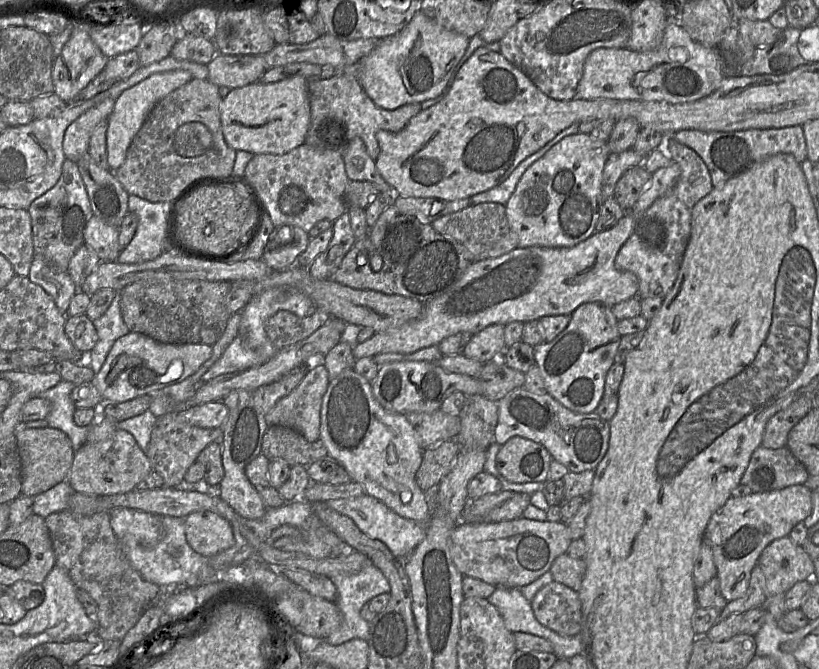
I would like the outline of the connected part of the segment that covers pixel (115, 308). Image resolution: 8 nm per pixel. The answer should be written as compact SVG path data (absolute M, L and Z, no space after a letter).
M116 291L107 311L100 318L93 321L98 333L98 341L95 347L86 355L84 363L87 363L96 374L103 367L115 341L130 333L121 314L120 300L121 291Z

